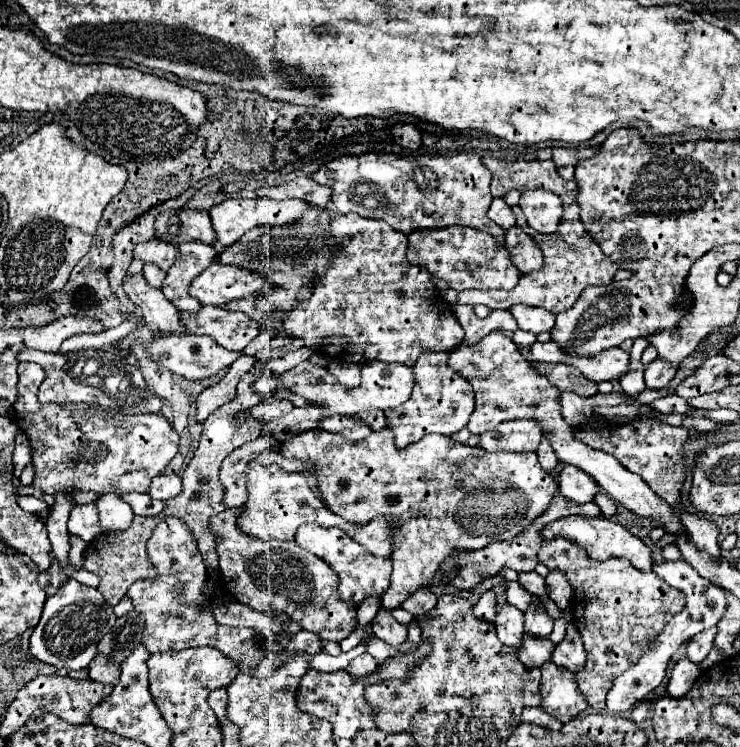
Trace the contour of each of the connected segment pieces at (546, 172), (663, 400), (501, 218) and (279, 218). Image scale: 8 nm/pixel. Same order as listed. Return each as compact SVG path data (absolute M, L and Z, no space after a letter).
M486 157L484 163L492 171L492 191L528 191L546 189L556 193L564 201L574 203L578 187L574 181L566 181L558 175L552 159L548 161L500 161Z
M678 395L660 397L660 399L656 399L650 406L654 407L654 409L658 409L658 411L662 411L662 413L680 413L680 415L686 415L686 413L690 413L690 411L700 411L700 409L692 407L690 403L686 403L686 401L684 401L682 397L678 397Z
M494 199L490 209L488 209L488 217L498 225L502 227L504 231L512 229L516 225L516 217L512 213L512 209L504 203L504 199Z
M254 197L254 199L226 199L224 203L210 209L210 219L218 237L218 243L222 247L230 247L236 243L246 231L254 229L256 225L272 225L272 227L284 227L304 217L304 213L310 211L310 203L300 199L284 199L274 201L268 197Z

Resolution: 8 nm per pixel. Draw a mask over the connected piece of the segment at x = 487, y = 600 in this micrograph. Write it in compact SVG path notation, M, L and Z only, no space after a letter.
M486 591L480 599L478 599L478 603L474 605L474 615L478 617L478 619L482 619L482 621L494 621L494 617L496 617L496 595L492 593L492 591Z

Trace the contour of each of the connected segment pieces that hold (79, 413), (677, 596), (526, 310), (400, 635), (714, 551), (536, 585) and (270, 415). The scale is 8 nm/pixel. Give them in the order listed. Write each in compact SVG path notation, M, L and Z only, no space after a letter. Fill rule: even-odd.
M20 363L18 365L18 395L14 403L14 419L30 439L32 447L32 465L34 465L34 479L32 487L40 489L46 495L72 495L74 489L90 489L98 495L106 493L148 493L150 481L160 475L166 465L174 459L178 453L178 433L172 429L172 425L162 415L124 415L124 413L112 413L98 405L86 405L86 403L70 403L70 405L58 405L58 403L38 403L36 391L44 379L44 371L34 363Z
M564 541L564 551L560 551L558 561L548 561L548 569L562 569L574 587L574 625L588 653L586 665L576 671L576 683L586 703L602 711L606 709L606 691L612 681L638 663L640 655L654 643L666 623L682 611L686 595L664 583L656 573L634 569L628 559L594 561L572 541Z
M512 307L510 311L522 331L542 333L542 331L550 331L554 327L556 315L550 311L542 311L540 307Z
M380 607L378 615L374 617L372 629L374 629L374 635L384 643L388 643L390 647L400 647L402 643L406 643L406 637L408 637L406 625L392 619L392 615L384 607Z
M680 509L682 513L682 523L686 527L686 533L690 537L690 543L698 551L706 551L710 557L720 555L720 545L718 545L718 527L706 519L700 519L694 513L688 513Z
M530 571L530 573L520 573L520 585L528 591L528 593L532 593L532 595L536 595L536 597L548 597L548 593L550 593L550 589L546 587L546 581L544 581L544 577L540 577L536 571Z
M268 397L268 399L262 399L248 415L244 417L256 417L256 419L262 419L262 421L270 421L270 419L278 419L286 413L290 413L294 409L292 401L288 399L278 399L278 397Z

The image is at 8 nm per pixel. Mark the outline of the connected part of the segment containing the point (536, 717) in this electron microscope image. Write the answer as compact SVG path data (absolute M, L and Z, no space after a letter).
M526 707L526 711L522 711L522 721L524 723L534 723L552 731L560 731L562 723L556 719L550 719L550 715L546 715L540 707Z

